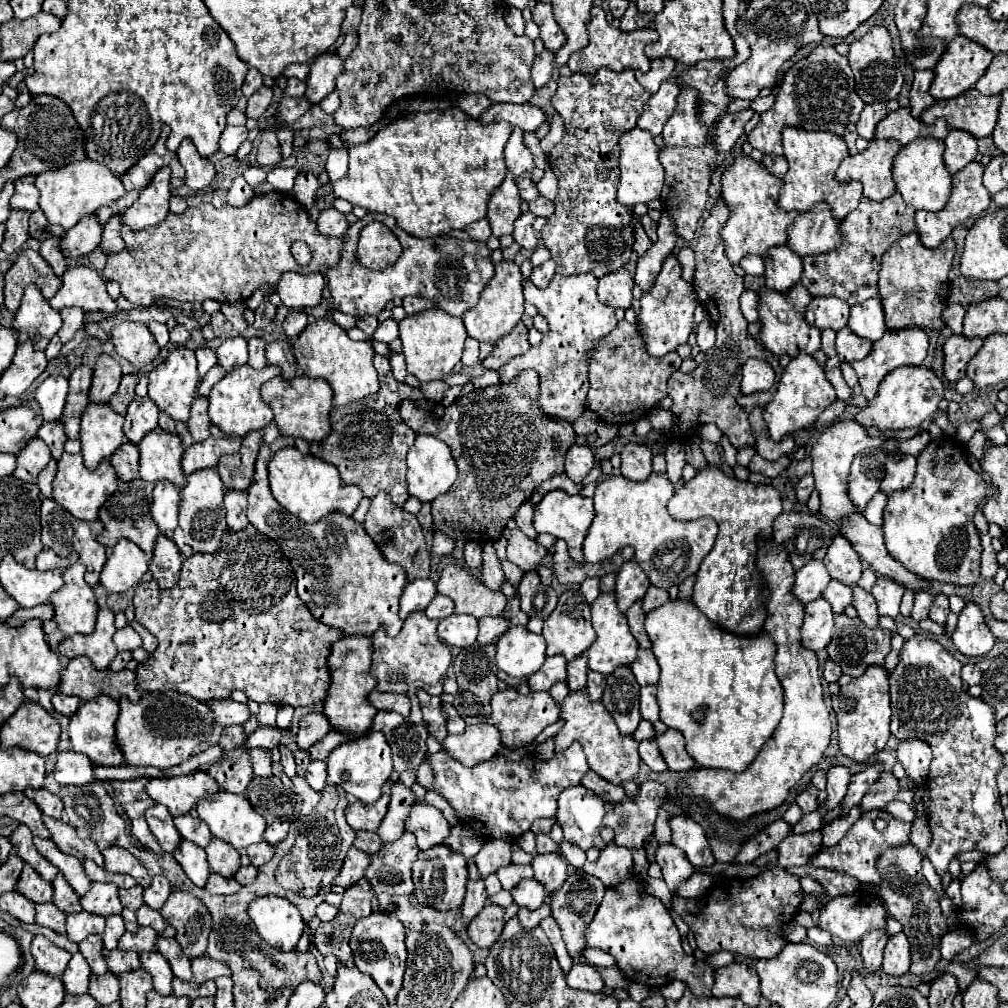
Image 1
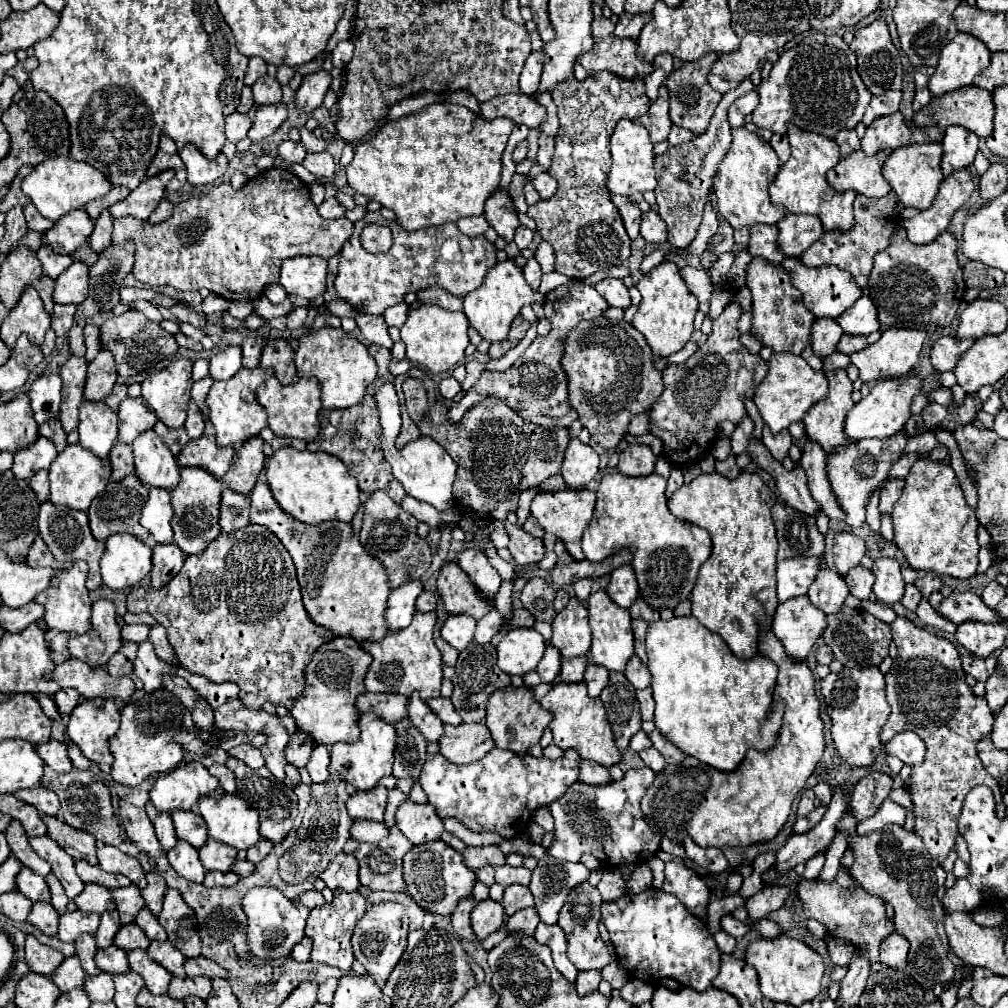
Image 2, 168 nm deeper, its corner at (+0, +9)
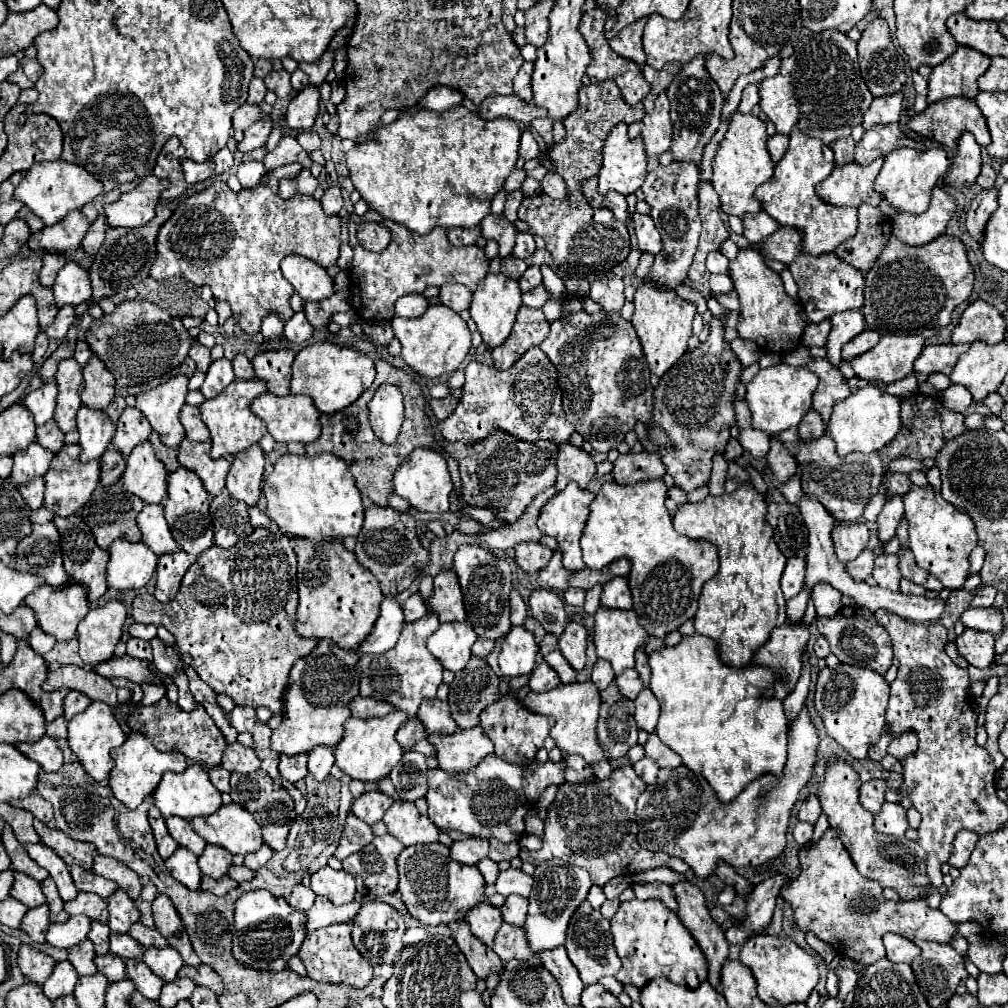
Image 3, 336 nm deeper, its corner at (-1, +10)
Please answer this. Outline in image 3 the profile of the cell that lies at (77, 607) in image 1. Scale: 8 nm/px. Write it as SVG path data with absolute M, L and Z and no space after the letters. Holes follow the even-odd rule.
M68 583L58 589L42 585L24 599L24 605L34 609L42 631L58 641L74 639L78 623L90 609L86 589L76 583Z

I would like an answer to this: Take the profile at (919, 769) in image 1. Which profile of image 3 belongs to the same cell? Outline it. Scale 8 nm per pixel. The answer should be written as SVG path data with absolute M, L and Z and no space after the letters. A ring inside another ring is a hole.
M902 733L900 737L892 739L892 743L888 745L888 753L894 755L896 759L906 759L916 755L918 751L918 737L912 733Z

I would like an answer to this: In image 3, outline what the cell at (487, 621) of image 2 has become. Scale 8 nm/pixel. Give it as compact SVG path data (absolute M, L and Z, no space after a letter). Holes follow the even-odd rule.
M478 637L478 641L472 645L472 655L478 655L478 657L486 657L494 647L494 641L492 639L486 639L486 637Z

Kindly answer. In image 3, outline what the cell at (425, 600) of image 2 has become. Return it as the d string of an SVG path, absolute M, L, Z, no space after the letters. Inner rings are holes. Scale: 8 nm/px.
M414 593L408 601L404 601L404 617L406 617L406 621L422 619L426 613L428 613L428 609L426 609L426 603L424 603L420 593Z

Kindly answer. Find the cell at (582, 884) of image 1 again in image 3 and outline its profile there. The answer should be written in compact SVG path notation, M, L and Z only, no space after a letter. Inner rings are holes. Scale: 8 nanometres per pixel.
M584 901L572 915L570 925L568 925L568 939L564 943L570 961L574 967L580 971L580 979L584 985L598 983L600 977L604 975L616 975L620 971L620 957L612 949L612 935L610 935L610 923L602 923L604 917L600 911L594 911L588 901Z

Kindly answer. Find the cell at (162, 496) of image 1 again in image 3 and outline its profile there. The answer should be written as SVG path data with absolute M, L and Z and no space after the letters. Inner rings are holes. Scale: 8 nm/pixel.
M152 503L152 505L144 505L144 509L140 511L140 515L136 517L136 523L142 531L142 541L156 553L156 555L164 555L164 553L172 553L178 549L168 523L164 519L164 507L160 503Z

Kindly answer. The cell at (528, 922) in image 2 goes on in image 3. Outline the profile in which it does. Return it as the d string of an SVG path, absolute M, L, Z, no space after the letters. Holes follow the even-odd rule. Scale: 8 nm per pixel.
M504 923L498 929L492 949L502 961L510 961L510 959L528 961L534 957L534 951L528 945L528 937L524 933L524 927L514 927L510 923Z

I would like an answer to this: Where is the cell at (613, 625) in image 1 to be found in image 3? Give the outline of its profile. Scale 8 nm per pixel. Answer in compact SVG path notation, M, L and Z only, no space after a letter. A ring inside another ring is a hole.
M598 607L594 615L594 643L598 657L610 661L616 675L620 675L624 669L634 667L634 653L638 647L642 647L648 641L648 633L638 623L638 615L634 609L620 611L620 609L606 609Z

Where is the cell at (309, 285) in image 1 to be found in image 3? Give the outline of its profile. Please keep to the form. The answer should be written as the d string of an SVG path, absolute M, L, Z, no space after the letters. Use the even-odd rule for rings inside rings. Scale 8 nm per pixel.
M288 255L280 263L282 275L292 283L294 291L304 301L322 301L334 295L332 279L324 267L302 255Z

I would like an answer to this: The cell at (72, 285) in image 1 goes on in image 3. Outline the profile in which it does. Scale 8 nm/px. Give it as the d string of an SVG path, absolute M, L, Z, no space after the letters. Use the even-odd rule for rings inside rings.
M74 261L66 263L56 277L54 283L54 299L58 307L64 305L78 305L92 297L92 285L88 273Z

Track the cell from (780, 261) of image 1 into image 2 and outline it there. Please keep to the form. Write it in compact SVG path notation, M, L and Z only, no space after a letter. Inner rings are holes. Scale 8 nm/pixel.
M755 224L749 228L751 234L751 246L749 252L751 256L761 256L765 260L769 260L771 264L781 264L783 262L783 254L777 246L777 226L765 226L765 224Z

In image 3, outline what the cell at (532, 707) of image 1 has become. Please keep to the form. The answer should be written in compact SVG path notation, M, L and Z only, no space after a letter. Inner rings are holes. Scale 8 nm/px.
M506 693L480 713L480 725L482 725L484 733L492 739L492 743L496 747L496 755L500 759L504 759L508 763L524 765L524 763L530 763L534 759L536 751L544 745L544 739L548 737L554 721L552 721L552 717L538 715L538 713L526 709L512 693Z

